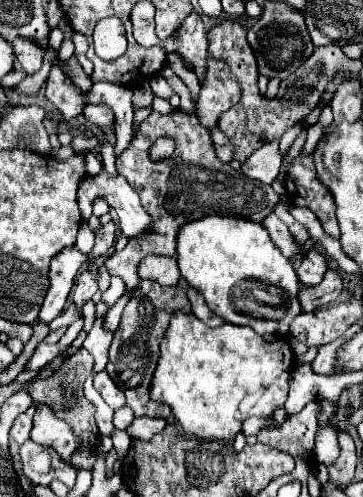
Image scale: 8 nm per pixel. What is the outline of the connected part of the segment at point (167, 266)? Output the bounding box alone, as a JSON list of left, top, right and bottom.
[139,256,179,286]

